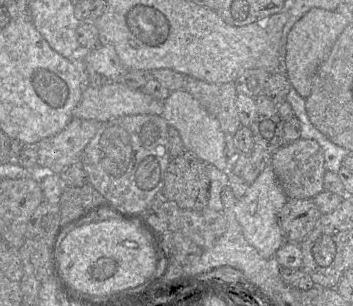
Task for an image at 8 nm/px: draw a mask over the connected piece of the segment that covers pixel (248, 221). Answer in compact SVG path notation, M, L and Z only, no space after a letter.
M267 167L249 185L245 195L236 201L236 219L242 228L246 241L266 259L273 259L275 253L284 244L284 236L278 223L278 213L287 200L288 198L272 167Z

